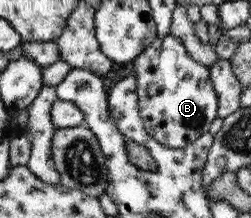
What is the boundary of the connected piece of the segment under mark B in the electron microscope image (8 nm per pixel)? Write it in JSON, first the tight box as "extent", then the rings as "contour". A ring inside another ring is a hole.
{"extent":[131,34,218,149],"contour":[[[171,34],[164,38],[157,36],[152,44],[133,60],[131,74],[136,78],[135,92],[143,126],[153,140],[163,146],[179,149],[194,143],[200,136],[209,132],[211,123],[218,117],[218,100],[210,80],[210,69],[188,55],[180,38]]]}

